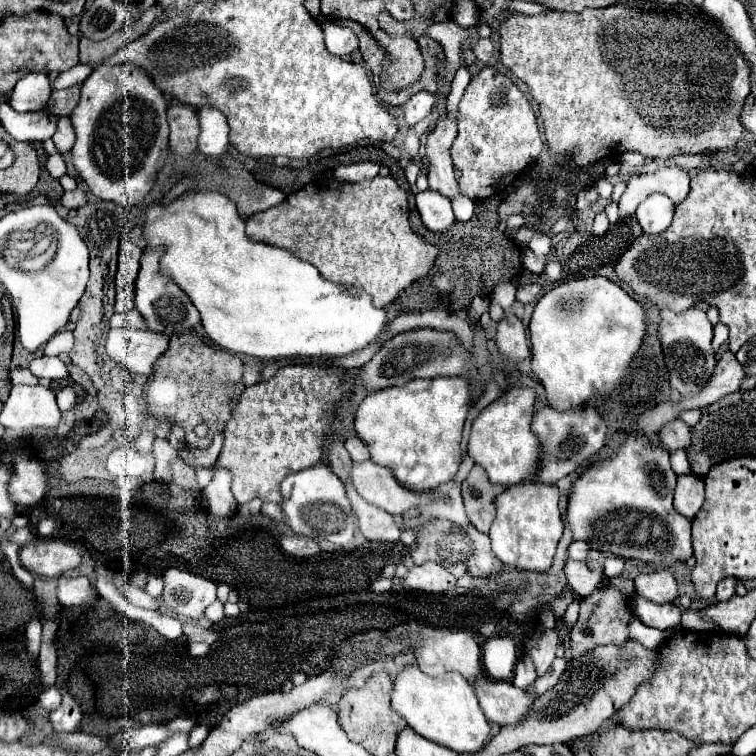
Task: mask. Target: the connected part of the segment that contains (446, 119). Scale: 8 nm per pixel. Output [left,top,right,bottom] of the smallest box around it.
[426,111,458,199]

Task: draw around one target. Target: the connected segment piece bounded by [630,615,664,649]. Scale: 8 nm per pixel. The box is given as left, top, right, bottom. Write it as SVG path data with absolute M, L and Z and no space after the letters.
M632 615L630 621L630 637L648 649L658 649L658 645L664 641L664 633L660 629L644 625L636 615Z

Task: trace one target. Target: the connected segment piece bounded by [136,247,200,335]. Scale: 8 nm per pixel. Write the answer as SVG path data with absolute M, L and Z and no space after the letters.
M162 247L146 249L142 255L140 273L136 279L136 309L148 321L150 331L174 335L174 333L184 333L184 331L194 329L194 325L200 323L200 313L192 305L190 297L186 297L186 293L174 281L170 281L170 277L160 273L160 259L164 251L166 249Z

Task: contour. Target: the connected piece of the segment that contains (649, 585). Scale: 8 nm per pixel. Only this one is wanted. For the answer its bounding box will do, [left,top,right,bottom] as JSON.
[634,569,678,605]

